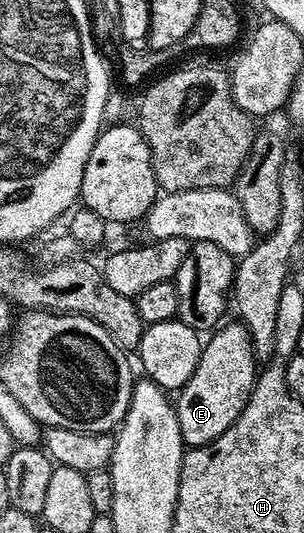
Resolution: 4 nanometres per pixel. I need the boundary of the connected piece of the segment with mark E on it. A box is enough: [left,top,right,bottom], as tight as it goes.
[175,322,258,448]

